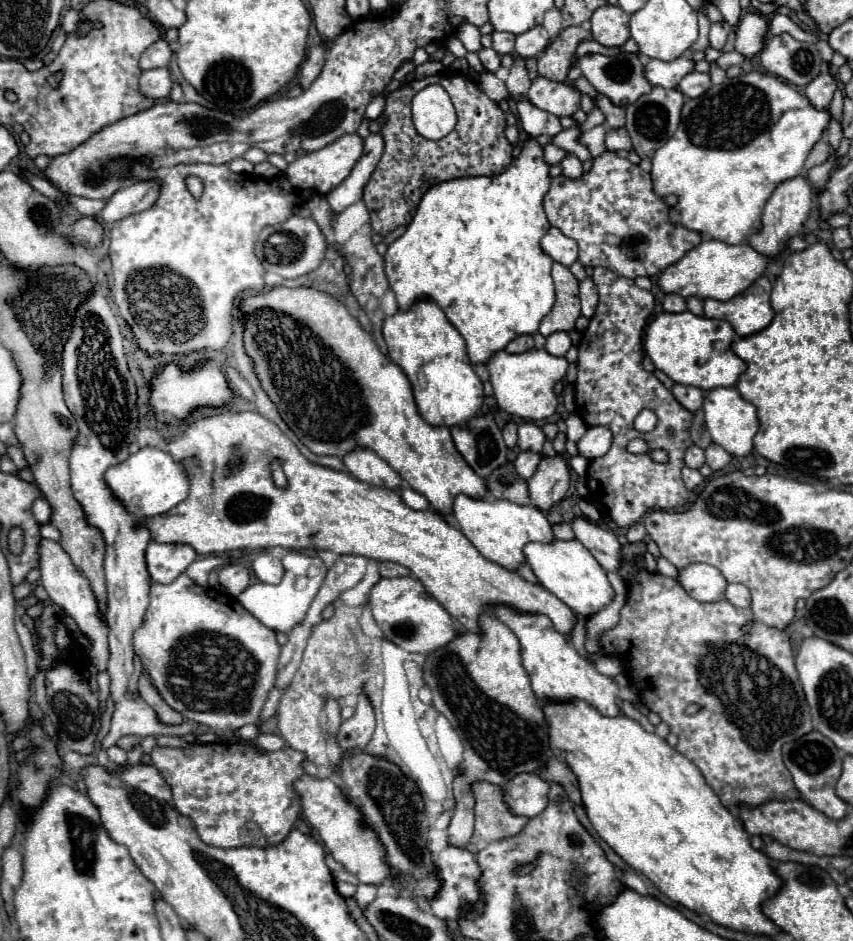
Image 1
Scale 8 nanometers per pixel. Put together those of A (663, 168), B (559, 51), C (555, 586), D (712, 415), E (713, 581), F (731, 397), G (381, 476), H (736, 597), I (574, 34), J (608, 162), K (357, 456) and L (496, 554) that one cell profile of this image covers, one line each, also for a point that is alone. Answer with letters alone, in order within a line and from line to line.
A
B I
C
D F
E
G K
H
J
L

